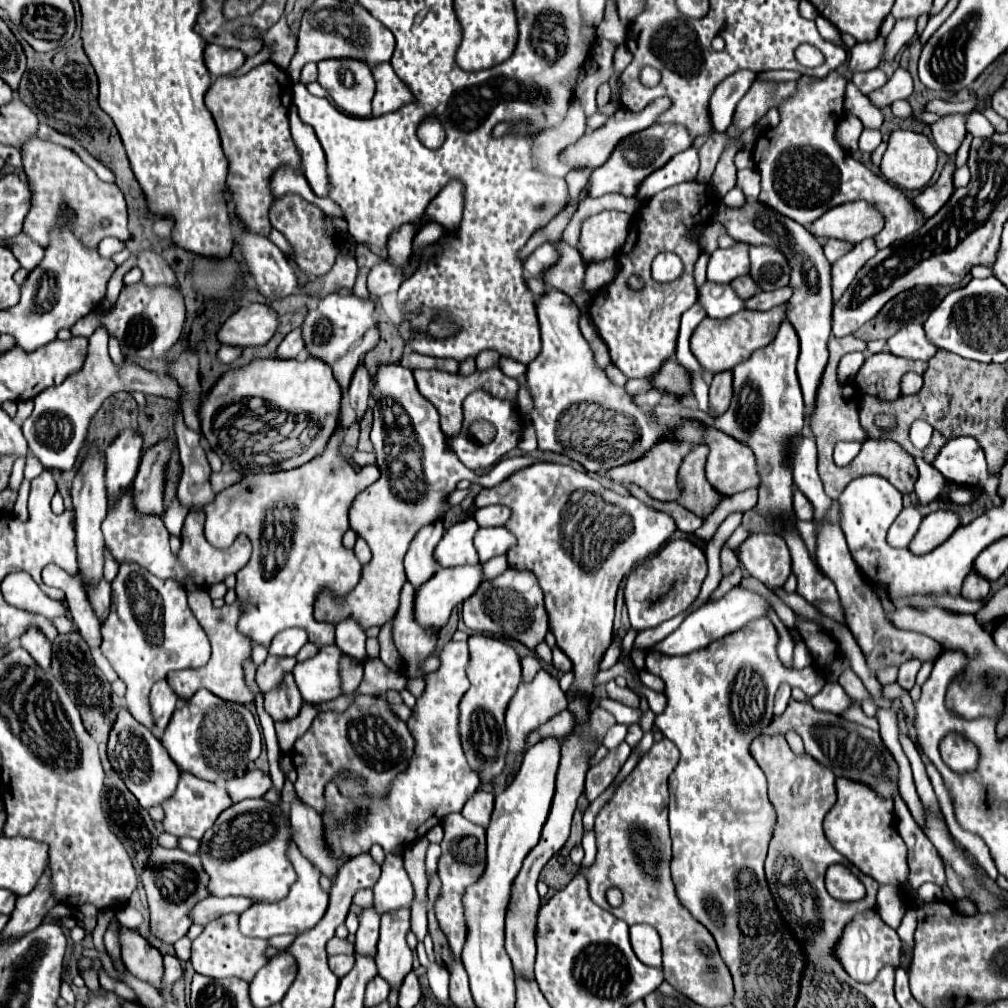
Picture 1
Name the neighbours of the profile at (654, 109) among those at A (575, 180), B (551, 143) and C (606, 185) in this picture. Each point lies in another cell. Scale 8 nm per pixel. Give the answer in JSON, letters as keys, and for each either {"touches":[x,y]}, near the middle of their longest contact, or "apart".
{"A":{"touches":[583,167]},"B":{"touches":[567,148]},"C":{"touches":[621,141]}}

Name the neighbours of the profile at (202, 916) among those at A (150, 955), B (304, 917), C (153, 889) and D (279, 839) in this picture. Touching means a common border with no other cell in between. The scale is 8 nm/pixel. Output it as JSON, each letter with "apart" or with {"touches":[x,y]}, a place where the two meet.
{"A":"apart","B":{"touches":[247,908]},"C":{"touches":[194,905]},"D":{"touches":[234,895]}}

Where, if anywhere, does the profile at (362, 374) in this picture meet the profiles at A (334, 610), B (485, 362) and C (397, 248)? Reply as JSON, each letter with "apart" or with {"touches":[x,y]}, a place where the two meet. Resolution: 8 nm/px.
{"A":{"touches":[370,389]},"B":"apart","C":"apart"}

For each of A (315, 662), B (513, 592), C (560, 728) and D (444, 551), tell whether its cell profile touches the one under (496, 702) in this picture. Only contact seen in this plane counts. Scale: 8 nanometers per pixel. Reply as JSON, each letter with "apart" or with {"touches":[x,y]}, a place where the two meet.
{"A":"apart","B":{"touches":[490,636]},"C":"apart","D":"apart"}

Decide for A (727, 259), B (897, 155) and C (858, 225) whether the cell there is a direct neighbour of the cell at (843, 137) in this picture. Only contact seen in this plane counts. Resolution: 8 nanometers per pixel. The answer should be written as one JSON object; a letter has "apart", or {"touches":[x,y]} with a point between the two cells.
{"A":"apart","B":"apart","C":"apart"}

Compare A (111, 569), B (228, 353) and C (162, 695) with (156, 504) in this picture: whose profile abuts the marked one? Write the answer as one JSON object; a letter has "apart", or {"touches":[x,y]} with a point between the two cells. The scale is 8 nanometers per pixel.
{"A":"apart","B":"apart","C":"apart"}

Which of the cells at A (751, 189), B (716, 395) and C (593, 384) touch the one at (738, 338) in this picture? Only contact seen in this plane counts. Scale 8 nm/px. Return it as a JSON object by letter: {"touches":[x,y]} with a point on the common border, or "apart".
{"A":"apart","B":{"touches":[722,371]},"C":"apart"}

